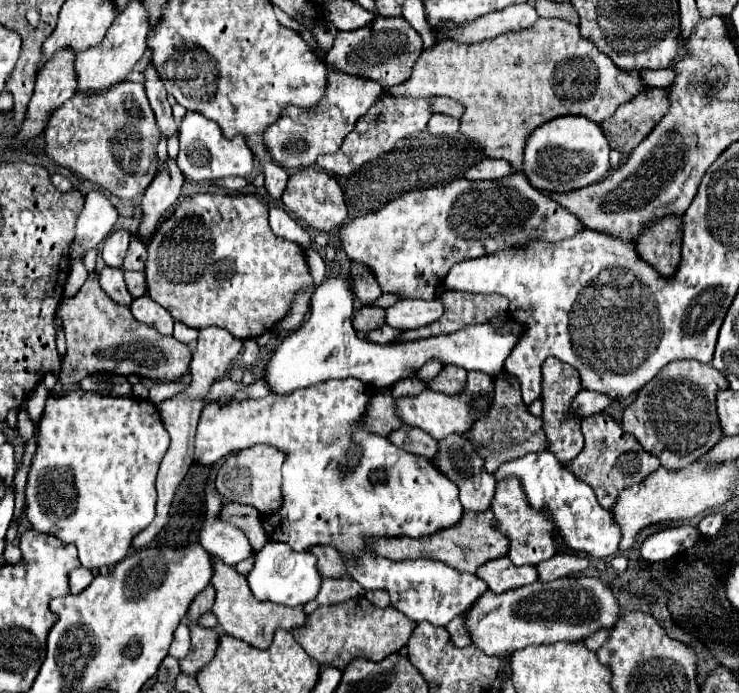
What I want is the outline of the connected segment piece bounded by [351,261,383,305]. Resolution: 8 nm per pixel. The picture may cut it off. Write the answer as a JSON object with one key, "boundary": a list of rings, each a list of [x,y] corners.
{"boundary":[[[353,261],[351,263],[351,273],[357,277],[355,279],[355,293],[357,293],[357,297],[361,299],[363,305],[373,303],[383,295],[381,287],[377,285],[377,279],[367,271],[365,265],[359,265],[359,263]]]}

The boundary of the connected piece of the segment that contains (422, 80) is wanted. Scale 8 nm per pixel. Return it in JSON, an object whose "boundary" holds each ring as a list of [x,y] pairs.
{"boundary":[[[537,19],[529,29],[519,29],[515,33],[503,33],[501,37],[487,39],[473,45],[459,45],[453,41],[437,41],[429,51],[425,49],[413,67],[409,81],[403,85],[389,87],[389,93],[405,97],[431,97],[447,95],[465,105],[465,115],[461,117],[461,133],[473,141],[473,147],[483,151],[487,157],[505,159],[515,169],[521,169],[525,141],[543,123],[563,117],[563,115],[583,115],[595,123],[609,119],[617,107],[625,105],[637,93],[649,87],[641,81],[641,69],[625,71],[617,69],[605,53],[601,53],[591,41],[581,37],[579,27],[561,19]]]}

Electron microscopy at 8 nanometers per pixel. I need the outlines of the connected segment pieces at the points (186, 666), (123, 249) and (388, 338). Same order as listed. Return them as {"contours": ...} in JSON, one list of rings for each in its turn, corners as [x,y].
{"contours":[[[[195,623],[189,629],[191,629],[191,649],[187,657],[179,661],[179,667],[181,667],[181,673],[195,675],[203,665],[207,665],[213,659],[219,637],[213,629],[205,629]]],[[[115,231],[115,233],[105,241],[103,251],[101,251],[101,257],[103,257],[103,261],[105,261],[107,267],[123,269],[123,261],[125,261],[127,249],[129,249],[129,241],[131,241],[129,231]]],[[[383,325],[381,329],[375,329],[371,333],[367,333],[367,337],[375,343],[393,343],[393,337],[397,337],[397,333],[403,333],[399,329],[393,329],[389,325]]]]}

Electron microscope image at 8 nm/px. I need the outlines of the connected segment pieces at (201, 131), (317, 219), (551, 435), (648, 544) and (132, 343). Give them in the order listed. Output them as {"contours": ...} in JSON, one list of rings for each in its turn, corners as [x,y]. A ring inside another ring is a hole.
{"contours":[[[[187,113],[183,117],[179,127],[179,143],[181,149],[177,155],[177,167],[191,181],[213,181],[229,175],[247,177],[253,171],[253,153],[245,145],[243,137],[225,139],[219,125],[207,117],[201,117],[199,113]]],[[[305,167],[295,171],[287,181],[281,201],[289,211],[297,215],[299,221],[307,223],[307,227],[313,227],[317,231],[335,231],[347,221],[347,205],[339,183],[317,167]]],[[[549,357],[543,363],[543,395],[541,395],[543,431],[545,431],[545,437],[549,443],[549,451],[565,465],[569,461],[573,461],[573,457],[577,457],[577,453],[581,453],[581,449],[583,449],[583,435],[581,435],[579,419],[567,417],[567,409],[579,391],[581,391],[579,373],[573,367],[569,367],[567,363],[561,363],[559,359],[553,359],[553,357]]],[[[673,527],[655,531],[645,537],[641,545],[641,555],[647,561],[667,561],[669,557],[693,547],[697,535],[699,533],[695,527]]],[[[91,271],[83,287],[73,297],[63,297],[57,315],[63,319],[67,355],[63,357],[63,385],[79,383],[87,373],[109,371],[119,375],[139,373],[155,381],[177,381],[189,371],[191,351],[175,337],[157,333],[157,329],[139,323],[129,307],[115,303],[99,285],[99,271]]]]}

